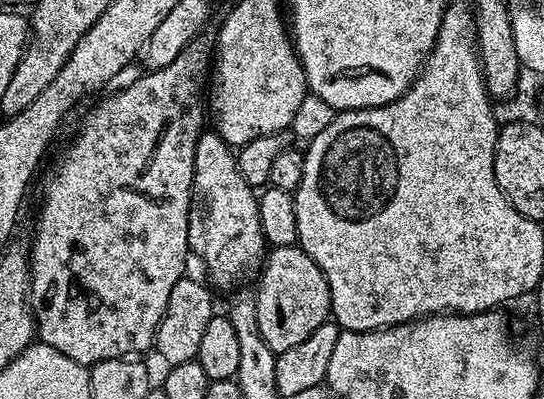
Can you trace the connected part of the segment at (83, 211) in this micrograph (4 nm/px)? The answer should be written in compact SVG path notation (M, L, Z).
M203 30L194 40L188 42L184 46L180 54L168 66L164 66L155 72L146 72L142 74L139 80L131 82L127 88L122 88L119 92L114 92L111 96L106 96L90 113L86 116L86 125L78 132L78 137L71 142L66 148L66 153L58 160L58 165L51 170L46 176L46 181L42 184L42 205L38 208L38 217L34 220L34 241L31 242L30 248L28 247L28 259L30 262L30 291L28 299L30 302L30 311L34 314L34 326L36 329L36 336L41 343L52 346L56 350L60 350L60 354L64 354L68 358L72 358L72 362L77 364L84 364L93 366L104 362L108 358L120 358L121 356L130 358L135 354L142 354L138 352L150 352L154 347L154 339L156 338L156 330L160 326L160 318L164 318L164 310L168 310L168 298L172 295L172 286L176 286L176 282L180 282L182 277L187 275L188 268L186 268L186 256L191 255L190 243L188 242L188 214L190 213L190 191L192 190L192 174L194 173L194 159L196 158L196 142L198 137L204 131L202 125L202 112L204 116L204 93L208 88L208 77L212 72L212 57L216 51L216 40L213 35L209 36L209 31Z

